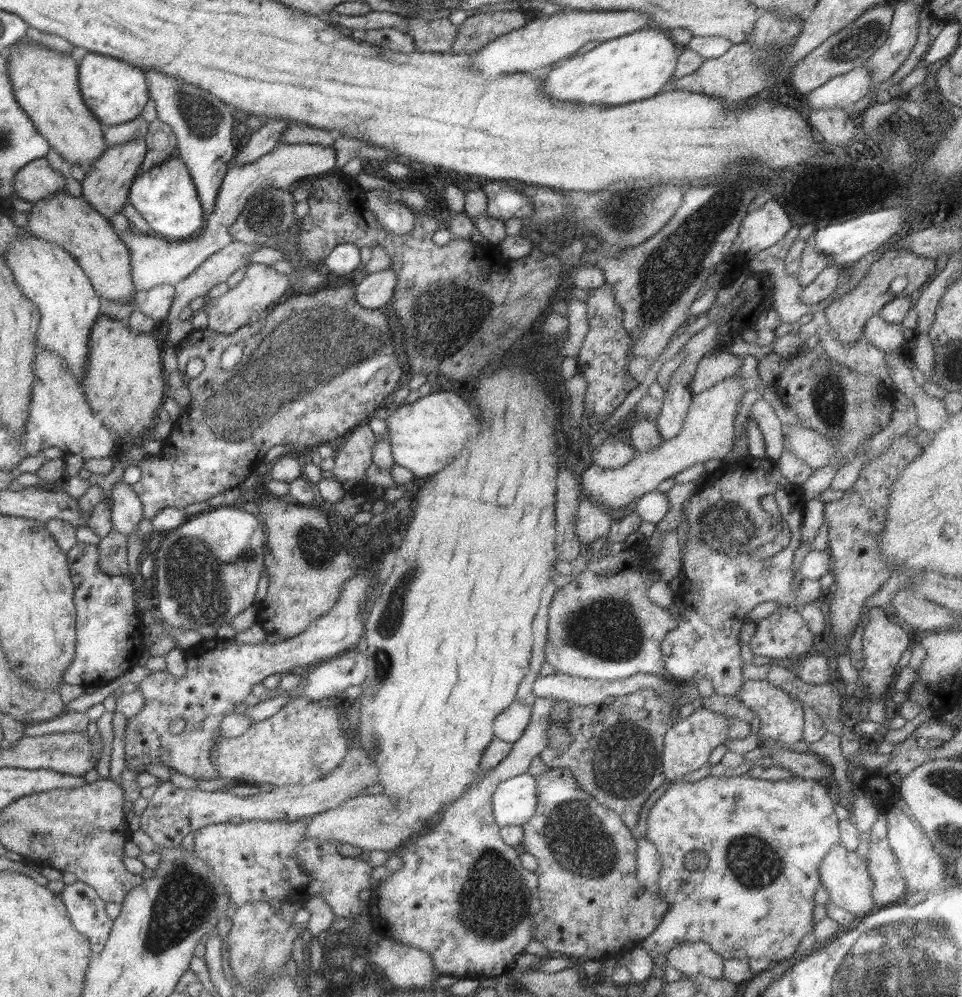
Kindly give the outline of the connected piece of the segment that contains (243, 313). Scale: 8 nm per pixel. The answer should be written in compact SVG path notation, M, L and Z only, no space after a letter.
M247 264L244 277L231 290L227 290L225 294L217 298L207 298L202 306L203 312L207 315L206 328L222 335L235 332L238 328L245 326L252 316L277 303L279 297L285 294L285 290L291 285L292 282L285 274L277 273L266 264Z

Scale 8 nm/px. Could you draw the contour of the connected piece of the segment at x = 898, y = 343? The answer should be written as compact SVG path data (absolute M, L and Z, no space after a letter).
M878 314L867 319L862 328L862 338L883 352L884 350L903 352L909 336L899 324L889 324Z

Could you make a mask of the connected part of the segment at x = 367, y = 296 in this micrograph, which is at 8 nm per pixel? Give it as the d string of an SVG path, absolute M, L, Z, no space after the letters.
M391 269L367 273L355 286L355 300L366 309L380 309L392 298L395 288L395 272Z

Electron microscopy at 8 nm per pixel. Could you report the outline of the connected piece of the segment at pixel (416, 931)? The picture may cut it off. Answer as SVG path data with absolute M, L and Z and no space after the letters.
M551 697L534 700L529 724L522 735L512 743L511 750L493 769L484 773L479 782L465 789L428 830L410 838L401 850L401 867L371 893L368 917L372 932L387 937L413 949L428 952L433 968L441 975L454 975L477 981L509 975L514 969L517 954L531 940L531 919L540 907L537 896L537 875L521 867L517 852L505 844L492 813L492 794L496 785L512 776L527 773L533 758L548 746L550 712L556 705Z

